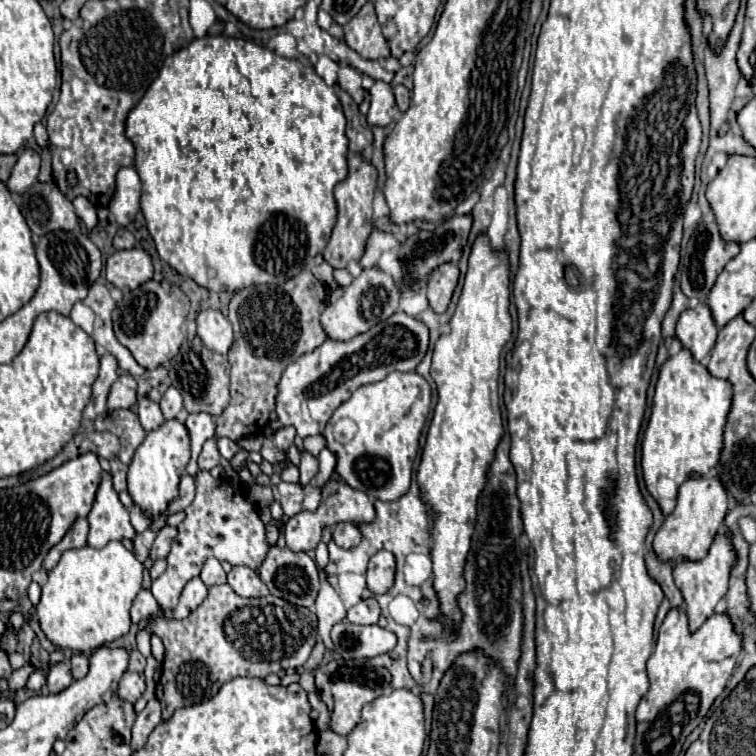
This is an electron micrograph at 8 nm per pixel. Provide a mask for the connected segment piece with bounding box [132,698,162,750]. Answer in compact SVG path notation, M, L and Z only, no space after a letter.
M150 698L146 708L138 714L134 728L132 728L132 748L138 750L142 748L142 744L146 744L148 734L160 724L162 716L160 716L160 704L156 698Z

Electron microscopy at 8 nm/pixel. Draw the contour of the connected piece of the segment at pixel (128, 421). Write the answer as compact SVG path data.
M112 410L106 412L102 416L98 416L98 420L94 422L96 430L108 430L112 434L118 436L122 448L120 448L120 462L130 464L132 456L136 452L136 448L142 444L146 432L138 420L138 416L132 410Z

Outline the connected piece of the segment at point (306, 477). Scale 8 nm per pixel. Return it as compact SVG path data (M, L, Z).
M302 452L302 460L298 468L300 468L300 484L308 484L318 472L318 460L312 454Z

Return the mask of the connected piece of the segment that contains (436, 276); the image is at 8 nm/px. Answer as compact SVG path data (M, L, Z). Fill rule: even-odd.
M446 262L440 264L432 274L430 274L430 284L428 284L428 300L430 300L430 308L438 314L442 314L454 294L454 288L458 284L458 264Z

